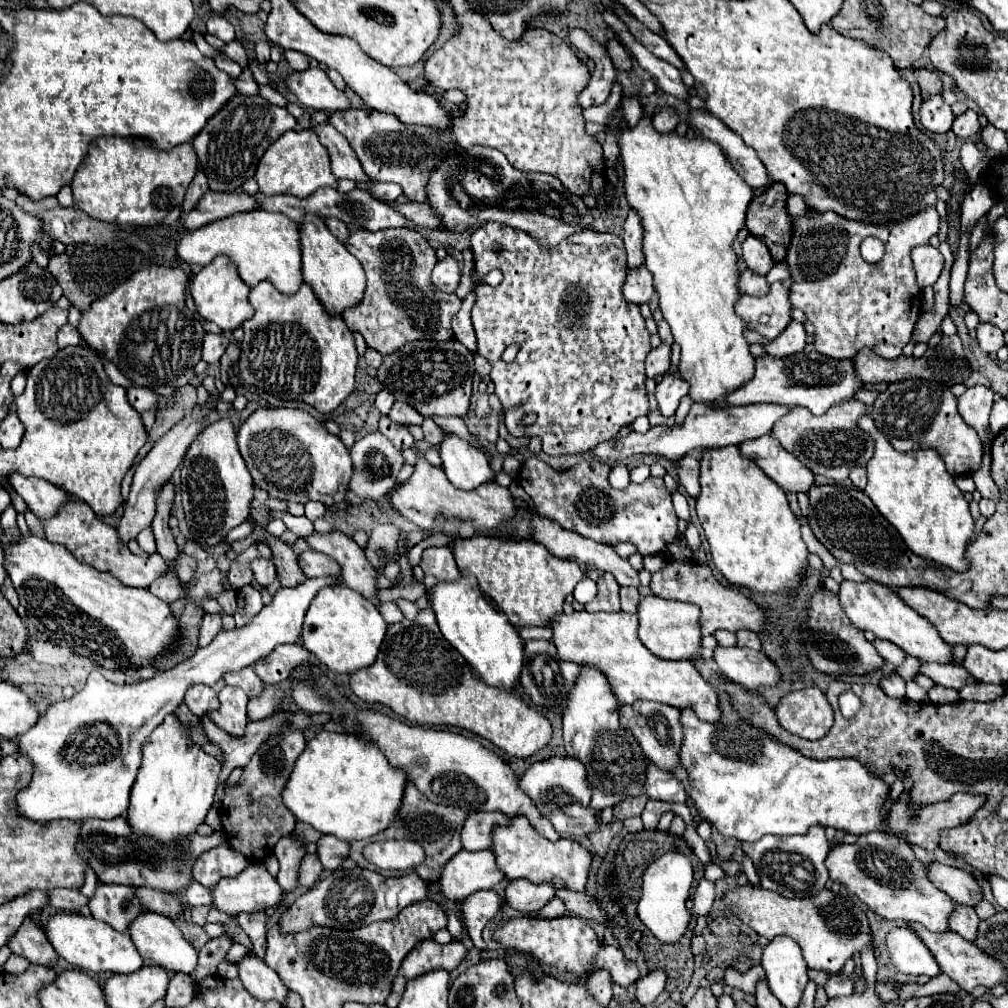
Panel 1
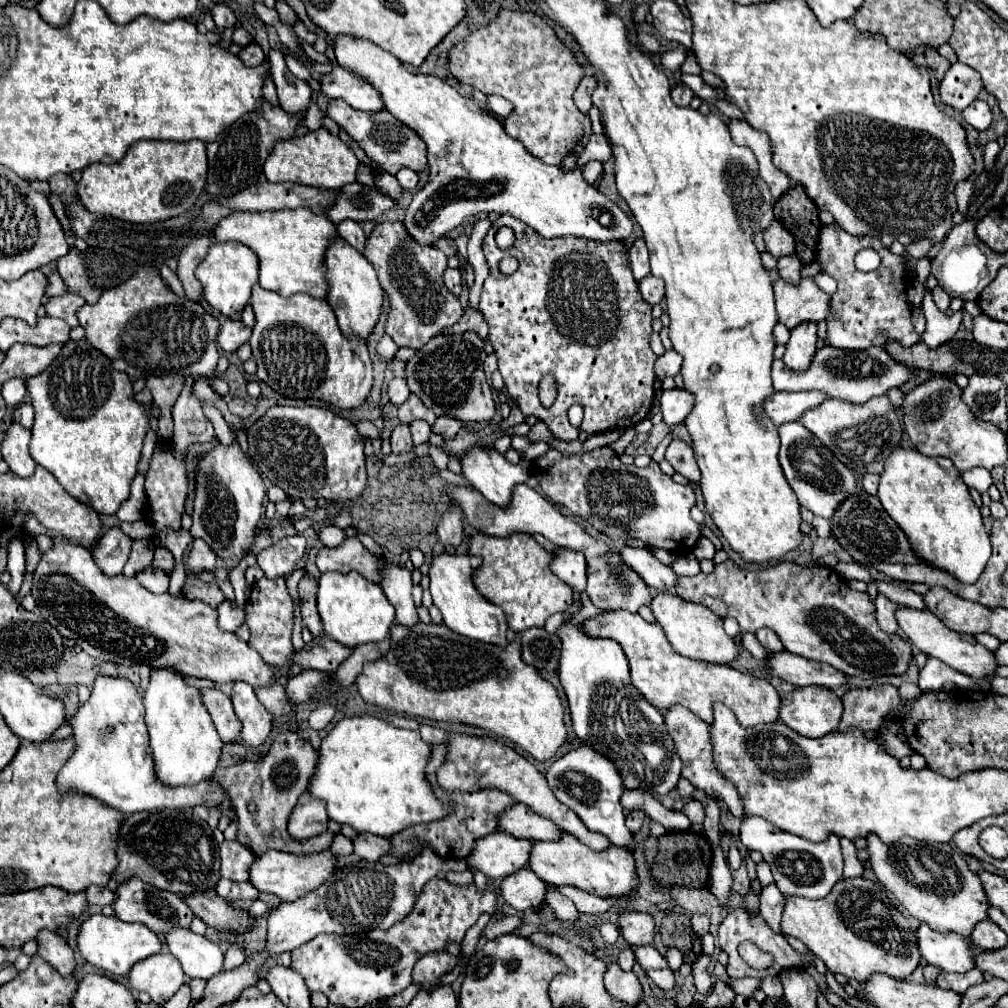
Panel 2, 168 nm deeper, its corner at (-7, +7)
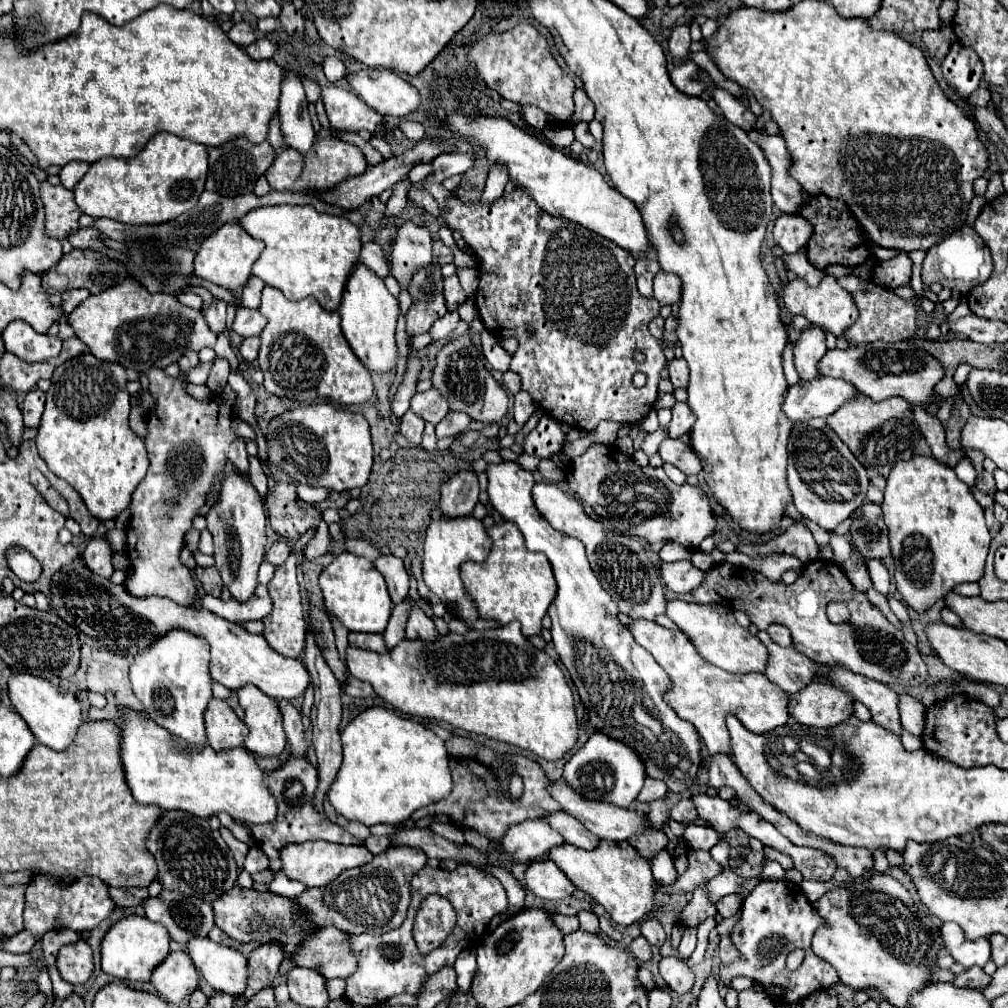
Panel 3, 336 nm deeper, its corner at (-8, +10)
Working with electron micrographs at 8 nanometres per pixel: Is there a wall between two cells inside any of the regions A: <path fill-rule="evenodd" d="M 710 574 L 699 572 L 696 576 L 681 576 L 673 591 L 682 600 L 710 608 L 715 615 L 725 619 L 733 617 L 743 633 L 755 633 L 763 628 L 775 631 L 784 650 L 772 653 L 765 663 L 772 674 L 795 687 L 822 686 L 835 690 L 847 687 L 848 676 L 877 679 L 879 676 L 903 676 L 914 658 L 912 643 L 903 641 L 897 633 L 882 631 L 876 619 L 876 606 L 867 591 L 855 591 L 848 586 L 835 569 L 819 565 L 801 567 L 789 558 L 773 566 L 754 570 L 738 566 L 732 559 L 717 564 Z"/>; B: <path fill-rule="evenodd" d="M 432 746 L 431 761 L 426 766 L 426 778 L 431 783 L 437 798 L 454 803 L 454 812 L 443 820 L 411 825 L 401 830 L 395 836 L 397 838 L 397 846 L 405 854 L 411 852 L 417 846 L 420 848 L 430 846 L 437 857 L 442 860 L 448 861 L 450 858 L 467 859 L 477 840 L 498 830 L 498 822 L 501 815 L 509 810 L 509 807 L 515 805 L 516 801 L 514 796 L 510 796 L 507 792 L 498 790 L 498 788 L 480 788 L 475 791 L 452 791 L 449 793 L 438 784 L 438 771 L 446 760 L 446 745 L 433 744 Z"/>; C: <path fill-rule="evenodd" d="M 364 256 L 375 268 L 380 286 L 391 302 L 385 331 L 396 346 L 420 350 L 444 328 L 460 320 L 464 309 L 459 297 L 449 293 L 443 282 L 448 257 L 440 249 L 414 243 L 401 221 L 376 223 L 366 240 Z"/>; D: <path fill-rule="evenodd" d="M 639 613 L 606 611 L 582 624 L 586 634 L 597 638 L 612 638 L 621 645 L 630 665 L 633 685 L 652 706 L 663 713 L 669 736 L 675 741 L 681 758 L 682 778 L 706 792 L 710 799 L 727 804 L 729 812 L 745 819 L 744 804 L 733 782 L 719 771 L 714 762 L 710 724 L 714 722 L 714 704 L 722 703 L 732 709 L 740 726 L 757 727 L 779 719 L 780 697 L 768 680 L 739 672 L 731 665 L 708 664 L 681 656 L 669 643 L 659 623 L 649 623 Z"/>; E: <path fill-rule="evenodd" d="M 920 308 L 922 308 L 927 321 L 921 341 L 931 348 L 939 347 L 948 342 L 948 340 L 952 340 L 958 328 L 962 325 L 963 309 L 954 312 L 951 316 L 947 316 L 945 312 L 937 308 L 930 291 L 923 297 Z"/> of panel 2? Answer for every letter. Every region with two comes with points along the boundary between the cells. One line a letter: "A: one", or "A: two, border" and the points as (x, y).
A: two, border (784, 649), (814, 661), (828, 663), (840, 669), (847, 677)
B: one
C: one
D: two, border (663, 714), (672, 706), (683, 706), (709, 725)
E: one

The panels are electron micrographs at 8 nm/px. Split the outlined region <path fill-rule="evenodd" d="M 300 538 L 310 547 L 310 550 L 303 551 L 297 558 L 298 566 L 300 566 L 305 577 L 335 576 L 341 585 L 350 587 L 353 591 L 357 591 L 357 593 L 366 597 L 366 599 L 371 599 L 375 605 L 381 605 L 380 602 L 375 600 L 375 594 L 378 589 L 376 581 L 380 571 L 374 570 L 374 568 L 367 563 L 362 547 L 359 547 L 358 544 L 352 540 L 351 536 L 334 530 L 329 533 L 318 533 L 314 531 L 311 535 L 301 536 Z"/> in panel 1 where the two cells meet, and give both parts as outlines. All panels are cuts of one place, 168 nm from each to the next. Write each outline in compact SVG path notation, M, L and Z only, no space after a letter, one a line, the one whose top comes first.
M338 530L329 533L312 532L311 535L300 537L310 550L317 551L332 558L340 568L341 585L350 587L366 599L380 606L375 600L377 592L377 576L379 570L367 563L362 547L354 542L351 536Z
M307 550L300 553L297 560L298 566L307 578L331 575L335 576L337 580L341 580L339 565L327 555Z

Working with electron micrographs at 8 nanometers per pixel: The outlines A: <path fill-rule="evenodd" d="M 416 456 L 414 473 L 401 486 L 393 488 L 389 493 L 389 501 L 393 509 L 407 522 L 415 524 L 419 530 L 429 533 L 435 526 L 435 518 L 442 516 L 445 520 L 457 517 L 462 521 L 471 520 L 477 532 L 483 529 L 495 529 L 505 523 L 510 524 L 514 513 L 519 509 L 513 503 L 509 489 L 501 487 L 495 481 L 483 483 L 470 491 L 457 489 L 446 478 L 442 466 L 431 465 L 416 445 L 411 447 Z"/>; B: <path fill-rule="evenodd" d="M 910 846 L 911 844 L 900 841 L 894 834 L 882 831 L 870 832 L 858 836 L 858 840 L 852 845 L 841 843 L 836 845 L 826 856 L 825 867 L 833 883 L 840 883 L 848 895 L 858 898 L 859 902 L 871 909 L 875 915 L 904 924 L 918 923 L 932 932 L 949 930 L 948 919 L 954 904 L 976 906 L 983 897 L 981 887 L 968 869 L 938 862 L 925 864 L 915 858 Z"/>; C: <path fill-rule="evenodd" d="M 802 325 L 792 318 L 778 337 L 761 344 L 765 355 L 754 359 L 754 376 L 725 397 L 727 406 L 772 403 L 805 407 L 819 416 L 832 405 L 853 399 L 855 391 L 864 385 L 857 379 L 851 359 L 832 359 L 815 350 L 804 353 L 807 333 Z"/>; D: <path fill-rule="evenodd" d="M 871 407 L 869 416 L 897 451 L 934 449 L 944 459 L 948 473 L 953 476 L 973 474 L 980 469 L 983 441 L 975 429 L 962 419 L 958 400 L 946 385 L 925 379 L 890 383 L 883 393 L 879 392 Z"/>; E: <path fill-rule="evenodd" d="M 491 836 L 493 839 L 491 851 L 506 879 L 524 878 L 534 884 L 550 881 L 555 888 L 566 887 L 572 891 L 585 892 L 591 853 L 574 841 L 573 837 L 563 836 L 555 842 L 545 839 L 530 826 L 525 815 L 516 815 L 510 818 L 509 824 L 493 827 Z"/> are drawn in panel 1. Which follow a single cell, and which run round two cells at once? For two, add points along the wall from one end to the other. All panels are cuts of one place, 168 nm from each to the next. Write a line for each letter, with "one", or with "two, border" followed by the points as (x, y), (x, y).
A: one
B: two, border (925, 864), (924, 873), (926, 877), (955, 903)
C: two, border (802, 351), (781, 357), (765, 353)
D: one
E: one

